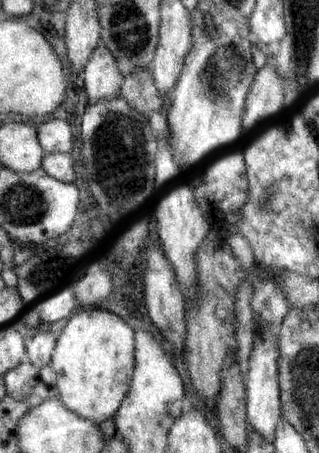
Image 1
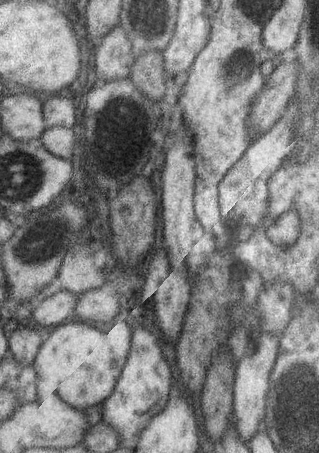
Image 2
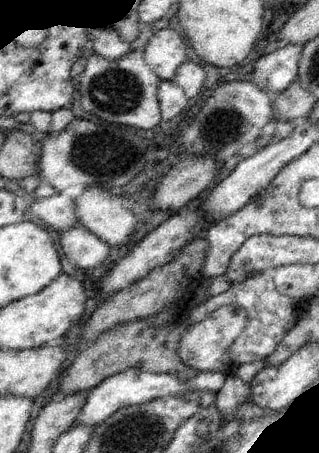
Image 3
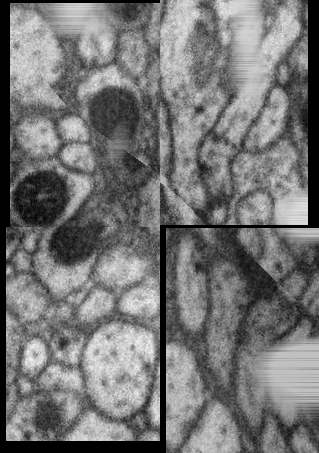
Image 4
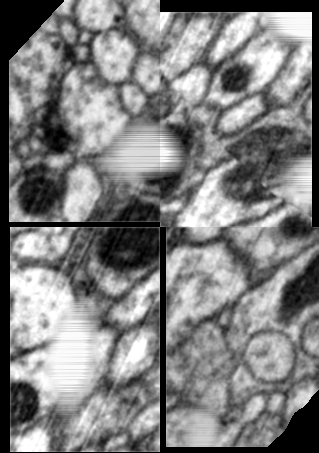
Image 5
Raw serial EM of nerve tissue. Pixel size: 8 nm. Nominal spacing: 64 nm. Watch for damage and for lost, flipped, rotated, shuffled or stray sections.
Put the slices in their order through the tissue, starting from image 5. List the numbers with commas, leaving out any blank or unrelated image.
5, 1, 2, 4, 3

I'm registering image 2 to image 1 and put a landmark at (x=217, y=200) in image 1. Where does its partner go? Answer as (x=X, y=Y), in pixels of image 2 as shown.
(x=238, y=223)

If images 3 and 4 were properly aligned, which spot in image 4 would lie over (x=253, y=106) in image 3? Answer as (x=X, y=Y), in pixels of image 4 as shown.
(x=114, y=74)

